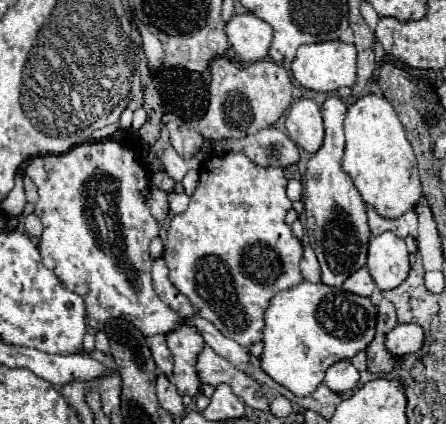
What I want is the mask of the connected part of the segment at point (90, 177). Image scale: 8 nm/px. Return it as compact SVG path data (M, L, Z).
M101 140L93 144L81 144L59 156L35 156L25 172L39 190L39 200L35 204L35 216L43 222L43 236L39 240L39 252L43 266L53 270L55 276L67 290L73 290L85 300L87 322L95 330L103 330L107 320L125 318L135 324L145 336L169 334L183 324L191 324L199 330L205 344L211 346L219 356L227 358L235 368L245 370L249 362L249 352L237 342L225 338L209 320L199 314L191 318L179 316L175 310L165 306L151 286L151 258L149 242L159 236L159 222L151 216L145 196L149 192L149 178L145 176L143 166L135 150L113 140Z

